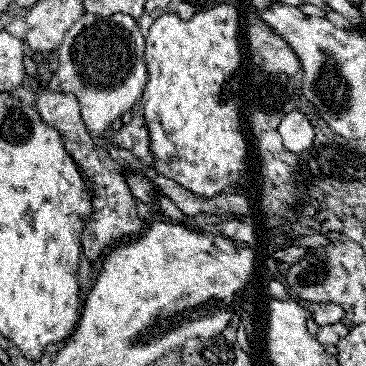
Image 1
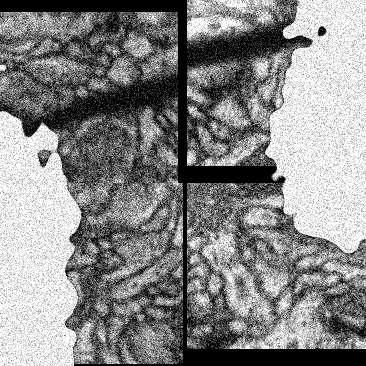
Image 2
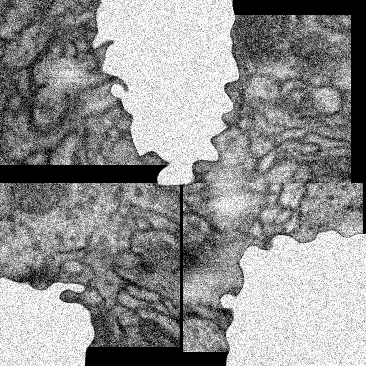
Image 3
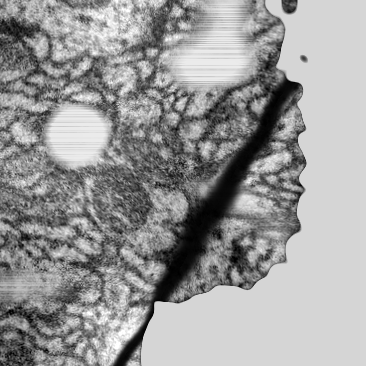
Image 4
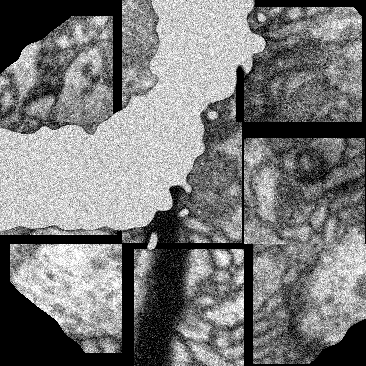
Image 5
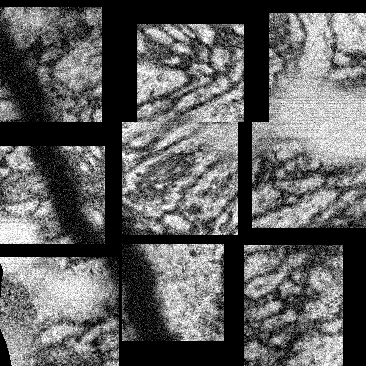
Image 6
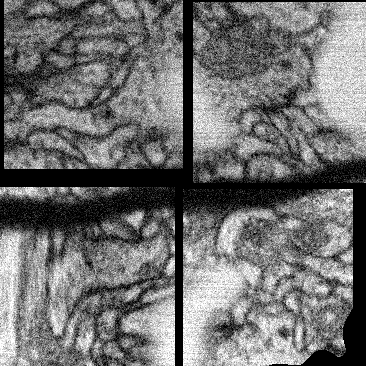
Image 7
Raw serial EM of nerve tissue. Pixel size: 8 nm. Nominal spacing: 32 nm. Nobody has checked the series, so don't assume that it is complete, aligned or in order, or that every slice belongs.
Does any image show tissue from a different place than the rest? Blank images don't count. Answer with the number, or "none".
1

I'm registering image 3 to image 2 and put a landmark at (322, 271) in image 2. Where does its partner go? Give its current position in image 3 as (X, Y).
(302, 142)

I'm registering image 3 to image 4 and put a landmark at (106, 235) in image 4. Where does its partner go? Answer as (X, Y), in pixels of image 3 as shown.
(110, 310)

